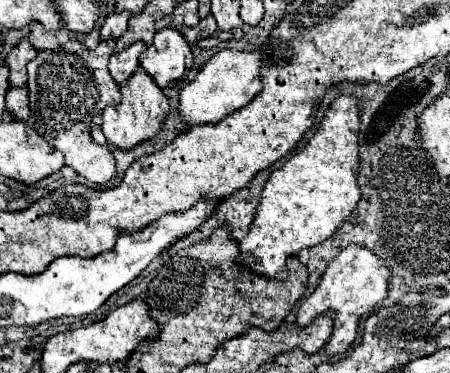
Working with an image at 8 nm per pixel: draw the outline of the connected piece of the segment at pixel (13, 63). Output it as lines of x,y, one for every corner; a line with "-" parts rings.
28,38
20,40
20,44
12,48
12,52
6,56
6,64
10,66
10,86
26,86
26,64
36,58
36,54
38,50
28,44

